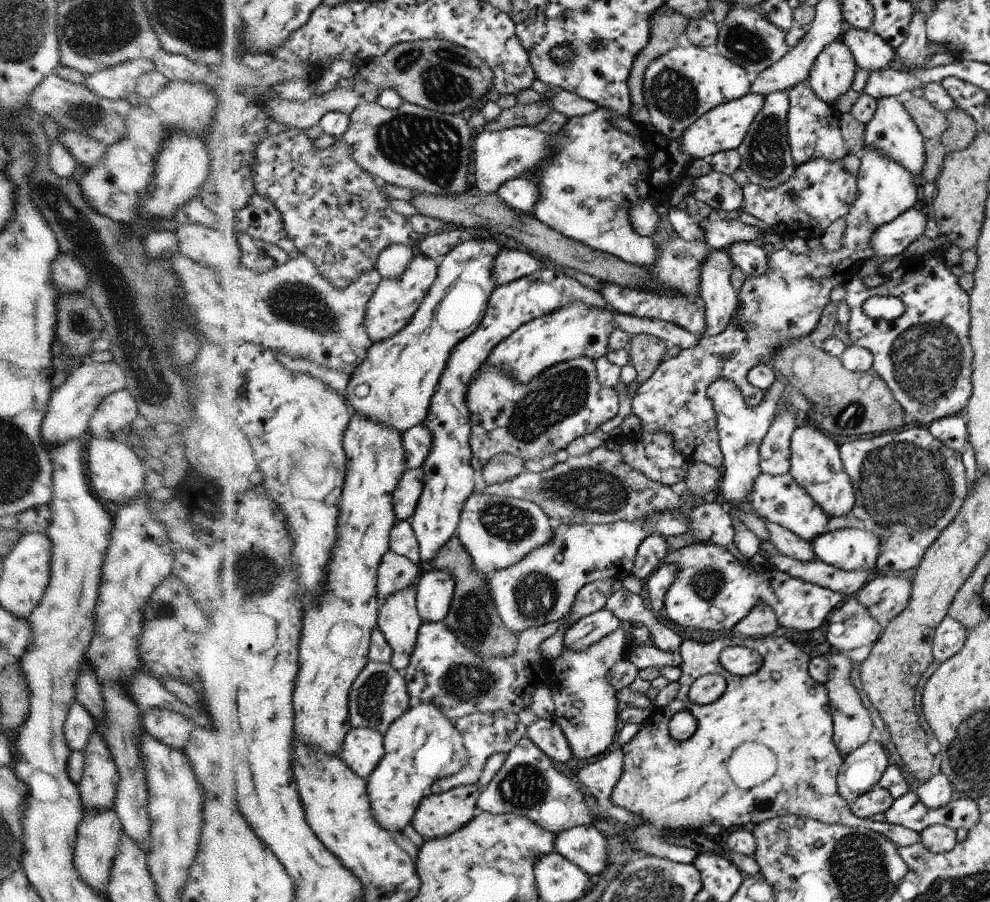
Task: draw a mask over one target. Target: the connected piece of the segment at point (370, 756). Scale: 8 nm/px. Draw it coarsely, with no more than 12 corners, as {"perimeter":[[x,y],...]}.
{"perimeter":[[354,727],[342,757],[372,776],[387,757],[385,735]]}

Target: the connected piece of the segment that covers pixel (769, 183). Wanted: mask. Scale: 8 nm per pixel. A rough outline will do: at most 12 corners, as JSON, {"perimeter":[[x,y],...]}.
{"perimeter":[[789,90],[765,97],[743,145],[750,183],[784,184],[797,168],[787,136]]}

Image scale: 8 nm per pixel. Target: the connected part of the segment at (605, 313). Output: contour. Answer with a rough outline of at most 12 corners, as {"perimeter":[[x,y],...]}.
{"perimeter":[[572,304],[520,326],[491,351],[518,382],[609,352],[607,306]]}

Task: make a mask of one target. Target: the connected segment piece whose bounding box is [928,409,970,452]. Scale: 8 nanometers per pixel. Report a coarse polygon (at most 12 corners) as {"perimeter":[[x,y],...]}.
{"perimeter":[[966,409],[928,428],[951,450],[964,452]]}

